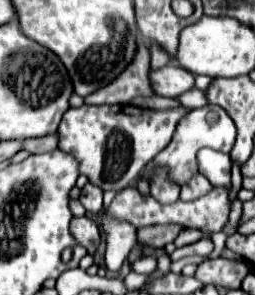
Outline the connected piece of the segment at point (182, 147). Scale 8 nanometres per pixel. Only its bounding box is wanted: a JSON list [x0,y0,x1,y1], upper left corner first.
[141,104,235,184]

